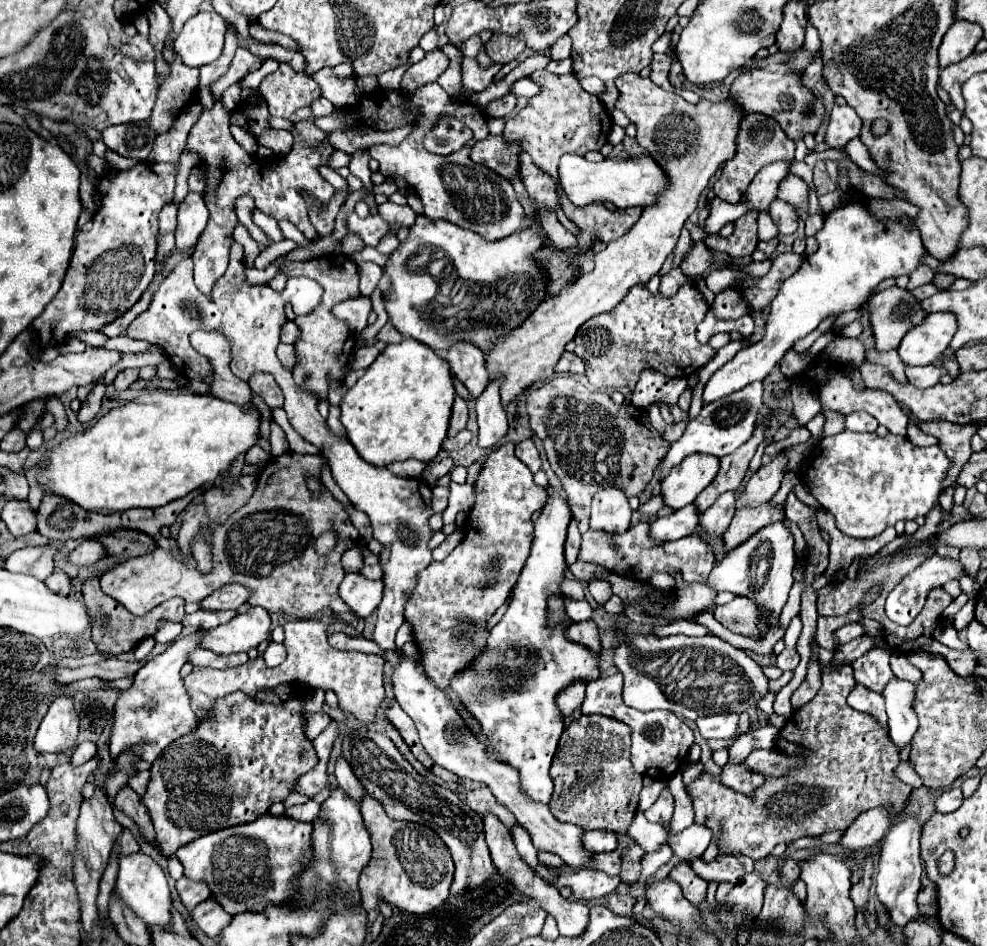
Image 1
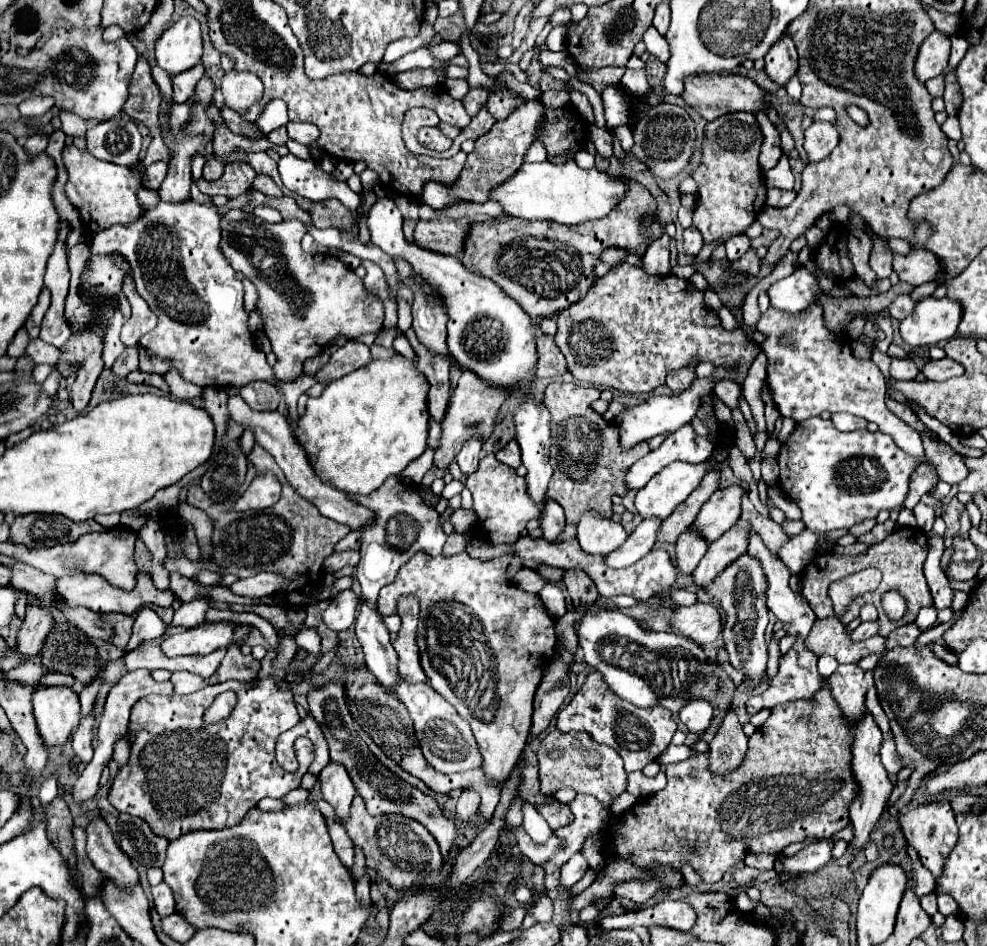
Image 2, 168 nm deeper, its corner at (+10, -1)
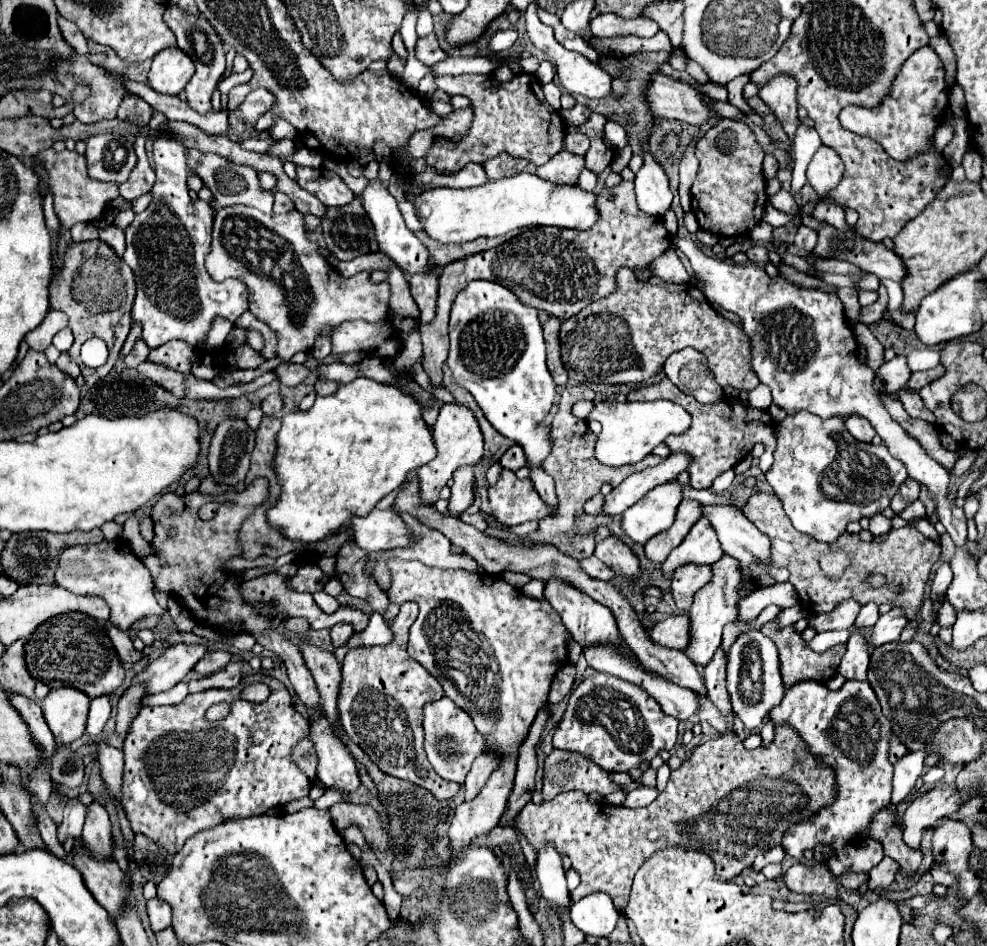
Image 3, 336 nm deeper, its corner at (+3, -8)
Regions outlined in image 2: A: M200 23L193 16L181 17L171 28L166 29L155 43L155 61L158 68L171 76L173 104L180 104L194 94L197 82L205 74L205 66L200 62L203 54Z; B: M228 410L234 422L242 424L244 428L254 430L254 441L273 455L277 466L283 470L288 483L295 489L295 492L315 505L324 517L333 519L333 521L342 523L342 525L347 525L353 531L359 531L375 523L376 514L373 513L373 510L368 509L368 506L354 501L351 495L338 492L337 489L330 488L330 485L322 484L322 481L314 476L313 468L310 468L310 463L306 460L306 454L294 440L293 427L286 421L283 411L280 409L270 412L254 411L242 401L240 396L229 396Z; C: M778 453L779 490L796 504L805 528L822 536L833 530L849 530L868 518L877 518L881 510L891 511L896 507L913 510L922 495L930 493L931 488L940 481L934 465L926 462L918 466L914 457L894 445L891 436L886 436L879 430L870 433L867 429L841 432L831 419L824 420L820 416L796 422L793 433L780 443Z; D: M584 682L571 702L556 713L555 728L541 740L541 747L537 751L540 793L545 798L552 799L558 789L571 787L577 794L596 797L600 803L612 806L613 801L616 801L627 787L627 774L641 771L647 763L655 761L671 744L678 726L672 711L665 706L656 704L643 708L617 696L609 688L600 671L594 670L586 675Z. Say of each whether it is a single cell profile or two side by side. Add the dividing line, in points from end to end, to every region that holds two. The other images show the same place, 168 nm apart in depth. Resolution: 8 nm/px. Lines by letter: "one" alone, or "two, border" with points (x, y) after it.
A: two, border (200, 62), (185, 70), (171, 76)
B: one
C: two, border (917, 465), (907, 482), (907, 491), (903, 499), (904, 506)
D: two, border (555, 727), (559, 732), (583, 731), (592, 740), (607, 744), (620, 757), (627, 773)

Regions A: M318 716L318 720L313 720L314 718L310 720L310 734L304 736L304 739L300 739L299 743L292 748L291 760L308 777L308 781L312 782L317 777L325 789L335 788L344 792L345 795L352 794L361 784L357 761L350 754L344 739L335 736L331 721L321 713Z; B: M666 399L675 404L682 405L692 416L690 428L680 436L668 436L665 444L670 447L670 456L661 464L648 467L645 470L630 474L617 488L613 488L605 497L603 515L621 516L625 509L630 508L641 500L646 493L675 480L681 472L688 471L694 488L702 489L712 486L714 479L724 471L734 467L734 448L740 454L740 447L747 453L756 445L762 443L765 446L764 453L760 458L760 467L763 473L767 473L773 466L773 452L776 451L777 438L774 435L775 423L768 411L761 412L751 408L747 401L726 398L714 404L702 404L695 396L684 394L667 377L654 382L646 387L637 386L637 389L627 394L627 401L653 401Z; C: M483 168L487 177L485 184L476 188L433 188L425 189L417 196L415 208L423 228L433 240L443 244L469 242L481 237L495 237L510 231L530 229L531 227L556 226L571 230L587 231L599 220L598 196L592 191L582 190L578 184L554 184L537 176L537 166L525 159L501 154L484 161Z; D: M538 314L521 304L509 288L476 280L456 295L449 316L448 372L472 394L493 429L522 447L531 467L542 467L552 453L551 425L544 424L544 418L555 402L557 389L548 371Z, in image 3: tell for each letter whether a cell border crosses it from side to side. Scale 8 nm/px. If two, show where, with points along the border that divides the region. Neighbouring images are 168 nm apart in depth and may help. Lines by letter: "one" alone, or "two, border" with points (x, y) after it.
A: two, border (310, 734), (313, 751), (316, 755), (317, 776)
B: two, border (671, 452), (681, 450), (692, 456), (692, 462), (687, 470)
C: two, border (535, 173), (517, 171), (507, 177), (487, 181)
D: one

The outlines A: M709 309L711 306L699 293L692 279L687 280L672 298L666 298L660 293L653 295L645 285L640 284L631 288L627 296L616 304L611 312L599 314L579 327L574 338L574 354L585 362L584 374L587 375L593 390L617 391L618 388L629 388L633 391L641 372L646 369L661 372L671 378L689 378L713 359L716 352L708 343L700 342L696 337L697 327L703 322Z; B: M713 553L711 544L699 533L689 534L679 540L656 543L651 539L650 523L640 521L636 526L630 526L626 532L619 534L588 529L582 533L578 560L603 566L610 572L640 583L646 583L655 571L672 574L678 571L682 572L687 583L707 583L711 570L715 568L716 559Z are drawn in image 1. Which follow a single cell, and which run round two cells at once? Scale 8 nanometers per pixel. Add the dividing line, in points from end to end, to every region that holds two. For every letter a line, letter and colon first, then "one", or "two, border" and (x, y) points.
A: one
B: one

